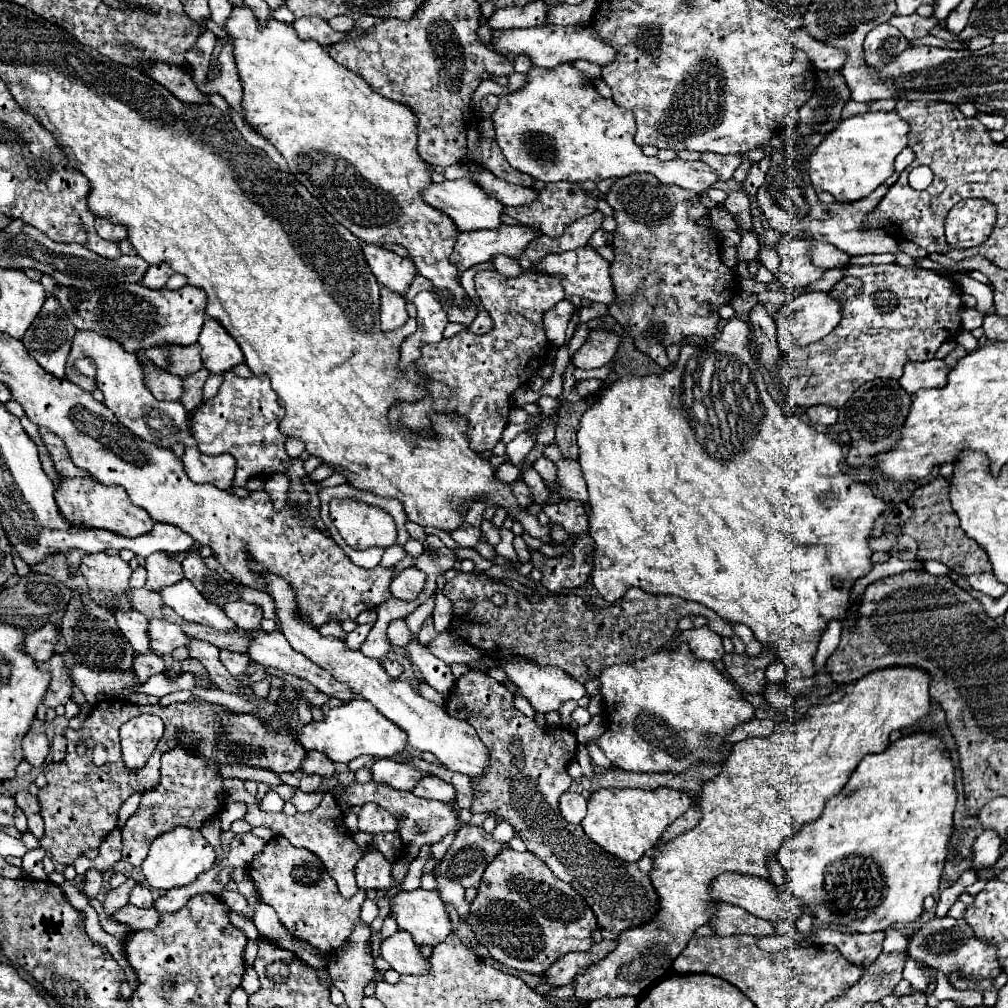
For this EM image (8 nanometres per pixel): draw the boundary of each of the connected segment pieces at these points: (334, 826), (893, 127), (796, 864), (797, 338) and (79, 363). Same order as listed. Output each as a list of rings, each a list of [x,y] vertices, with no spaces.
[[[225,779],[223,790],[227,801],[243,801],[246,803],[247,815],[245,815],[245,821],[249,825],[253,825],[253,827],[267,827],[275,835],[281,835],[281,837],[289,839],[291,845],[305,847],[305,849],[313,851],[325,863],[329,875],[337,881],[339,893],[343,897],[351,897],[351,895],[355,895],[359,891],[359,887],[355,883],[355,865],[373,847],[369,847],[369,845],[365,849],[357,847],[357,843],[353,841],[353,835],[345,827],[345,817],[343,817],[341,807],[337,805],[335,797],[329,791],[323,793],[323,799],[321,799],[321,803],[319,803],[319,807],[315,811],[297,813],[293,817],[287,817],[285,813],[265,813],[265,811],[261,811],[257,807],[255,797],[245,789],[244,782],[240,779]]]
[[[875,111],[841,121],[809,155],[809,179],[815,189],[829,191],[837,201],[867,197],[893,173],[895,157],[907,147],[907,123],[895,111]]]
[[[917,733],[917,735],[909,735],[909,737],[901,737],[899,741],[891,743],[885,751],[881,753],[873,753],[873,755],[865,755],[865,759],[861,759],[859,767],[853,771],[853,775],[849,777],[847,785],[827,801],[823,815],[801,827],[801,831],[787,841],[781,851],[777,853],[777,859],[781,861],[789,885],[791,885],[791,893],[805,903],[807,907],[811,907],[813,917],[823,923],[823,925],[831,925],[835,929],[841,931],[849,931],[849,933],[873,933],[873,931],[881,931],[881,929],[901,929],[897,925],[907,925],[919,919],[919,915],[923,913],[923,901],[927,895],[935,895],[939,891],[939,879],[943,873],[943,865],[951,847],[951,833],[953,833],[953,811],[955,811],[955,801],[957,801],[957,793],[955,793],[955,781],[953,781],[953,763],[951,759],[945,755],[945,745],[941,743],[941,739],[937,735],[929,735],[929,733]]]
[[[805,291],[805,293],[801,293],[797,299],[783,305],[783,309],[775,315],[779,349],[791,351],[793,345],[803,347],[803,345],[809,345],[809,343],[823,339],[839,325],[841,311],[843,311],[843,301],[833,299],[829,291]]]
[[[81,357],[75,361],[75,369],[81,373],[81,375],[87,375],[87,377],[95,377],[95,363],[89,359],[89,357]]]

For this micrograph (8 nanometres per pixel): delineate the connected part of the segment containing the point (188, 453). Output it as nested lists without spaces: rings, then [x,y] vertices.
[[[187,447],[183,453],[185,473],[193,483],[211,483],[219,489],[229,489],[235,475],[235,459],[225,455],[203,455],[197,447]]]

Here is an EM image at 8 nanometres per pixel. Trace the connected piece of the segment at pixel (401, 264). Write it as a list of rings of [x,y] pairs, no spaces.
[[[363,243],[361,249],[371,267],[371,273],[383,287],[387,287],[395,293],[407,291],[407,287],[411,285],[411,281],[415,277],[411,259],[399,257],[397,253],[385,249],[385,247],[369,245],[369,243]]]

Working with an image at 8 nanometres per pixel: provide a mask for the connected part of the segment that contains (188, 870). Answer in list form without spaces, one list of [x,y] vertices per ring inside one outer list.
[[[175,827],[159,835],[157,839],[153,839],[149,855],[143,861],[141,869],[153,889],[169,891],[169,889],[193,883],[201,873],[209,871],[213,865],[215,865],[215,851],[207,843],[207,839],[201,835],[201,831],[189,829],[189,827]]]

